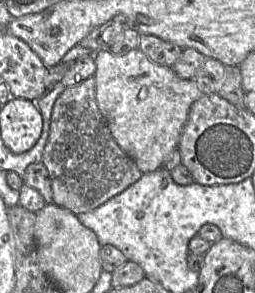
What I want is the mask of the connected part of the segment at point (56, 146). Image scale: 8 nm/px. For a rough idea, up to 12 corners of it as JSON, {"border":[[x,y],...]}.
{"border":[[95,78],[53,106],[53,203],[90,212],[143,173],[113,138]]}

